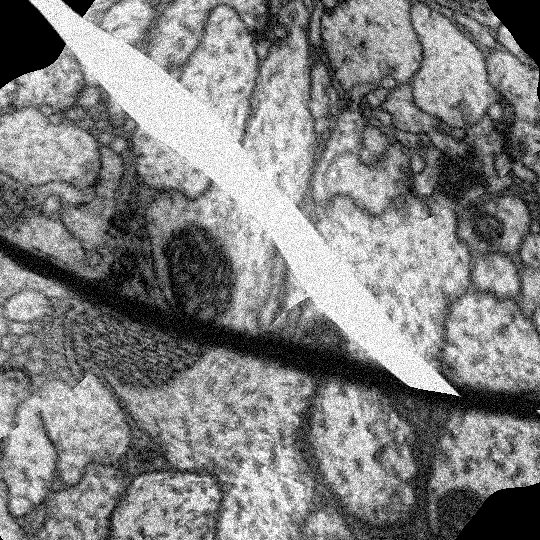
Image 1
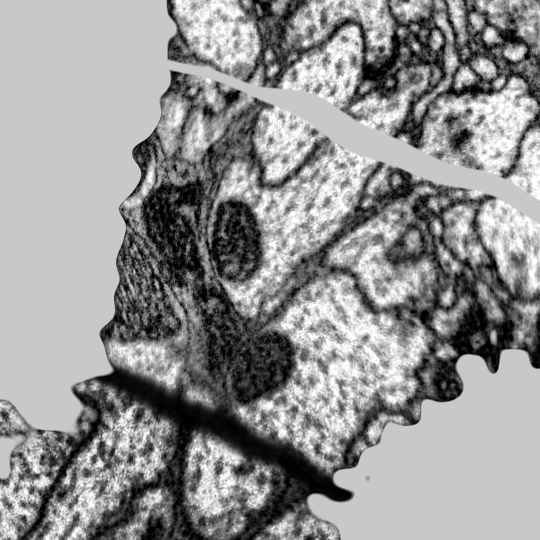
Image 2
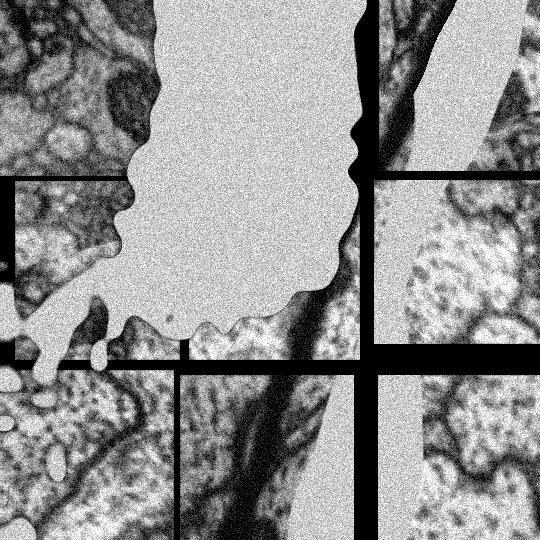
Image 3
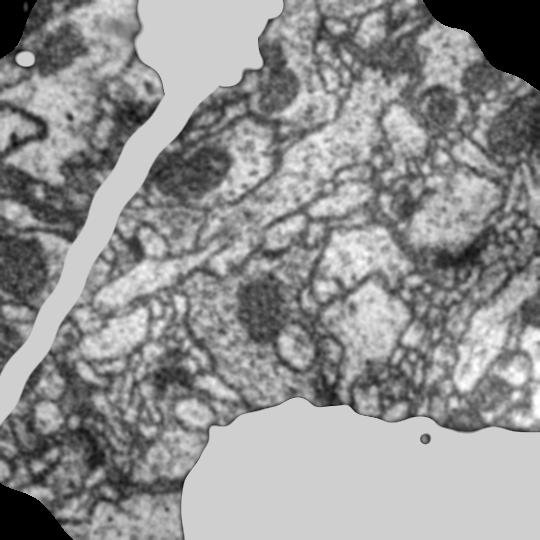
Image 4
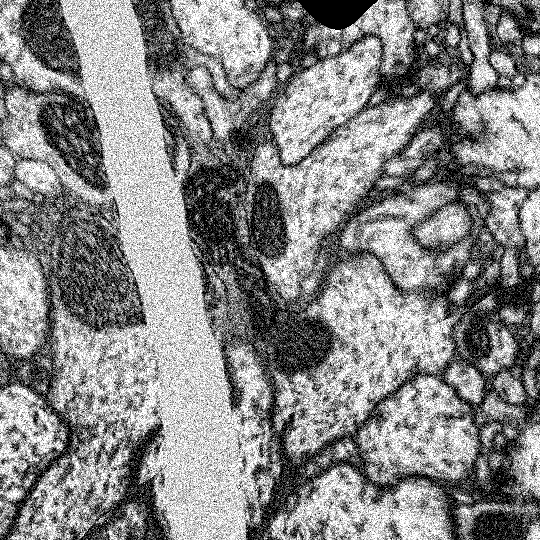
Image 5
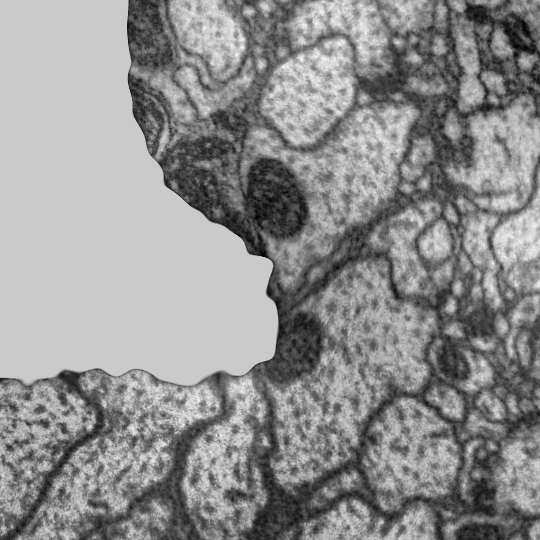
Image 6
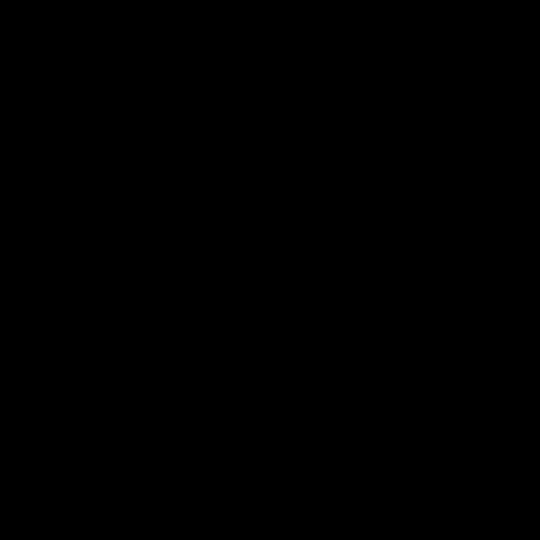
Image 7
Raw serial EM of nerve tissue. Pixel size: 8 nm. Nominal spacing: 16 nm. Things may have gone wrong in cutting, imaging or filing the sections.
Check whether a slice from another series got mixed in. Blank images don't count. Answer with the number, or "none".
4

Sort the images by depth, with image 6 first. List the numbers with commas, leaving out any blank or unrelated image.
6, 5, 1, 2, 3

